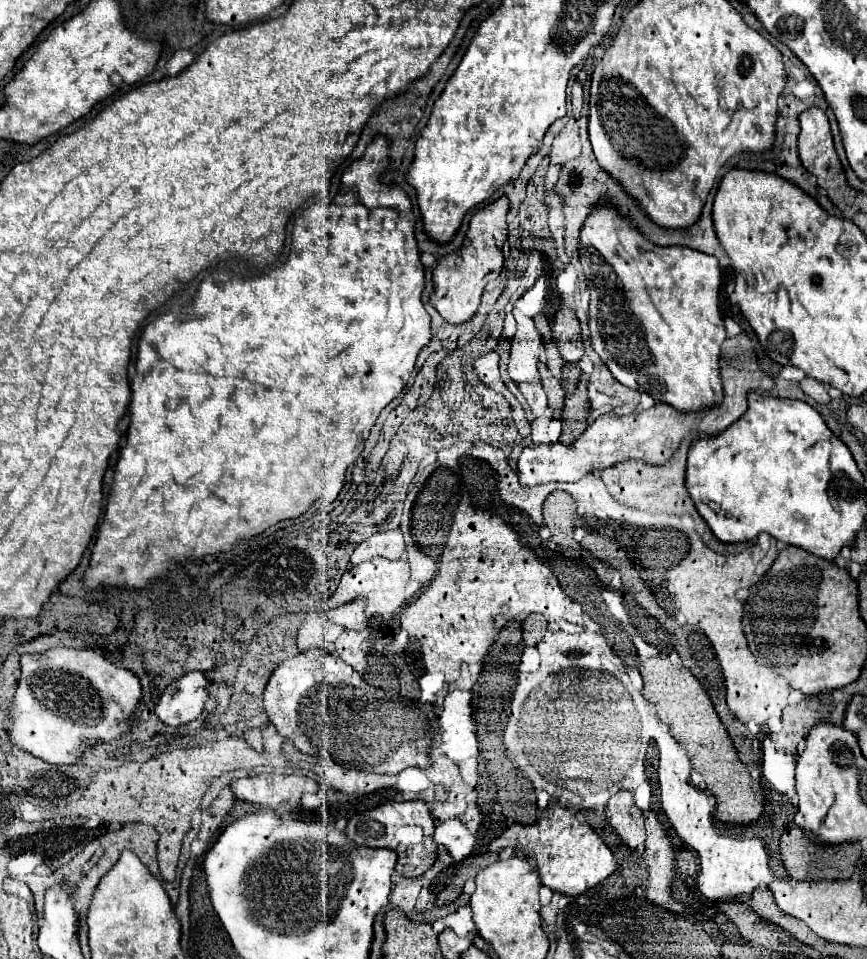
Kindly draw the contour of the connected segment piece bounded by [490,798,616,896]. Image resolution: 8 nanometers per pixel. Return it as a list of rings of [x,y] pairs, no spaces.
[[[556,798],[548,802],[538,822],[528,826],[514,824],[490,842],[492,850],[502,850],[508,846],[520,848],[522,852],[526,852],[528,858],[536,860],[544,886],[568,896],[580,896],[588,888],[594,888],[598,882],[608,878],[608,872],[616,870],[614,854],[600,838],[600,834],[592,826],[582,824],[572,812],[562,808]]]

